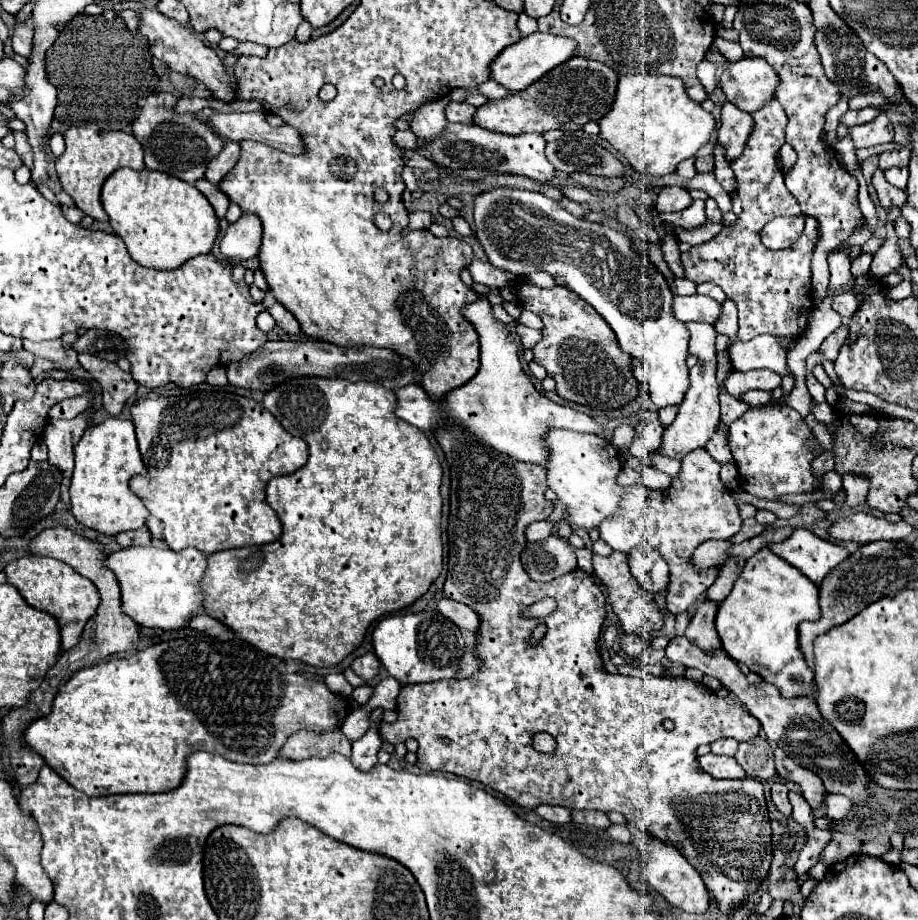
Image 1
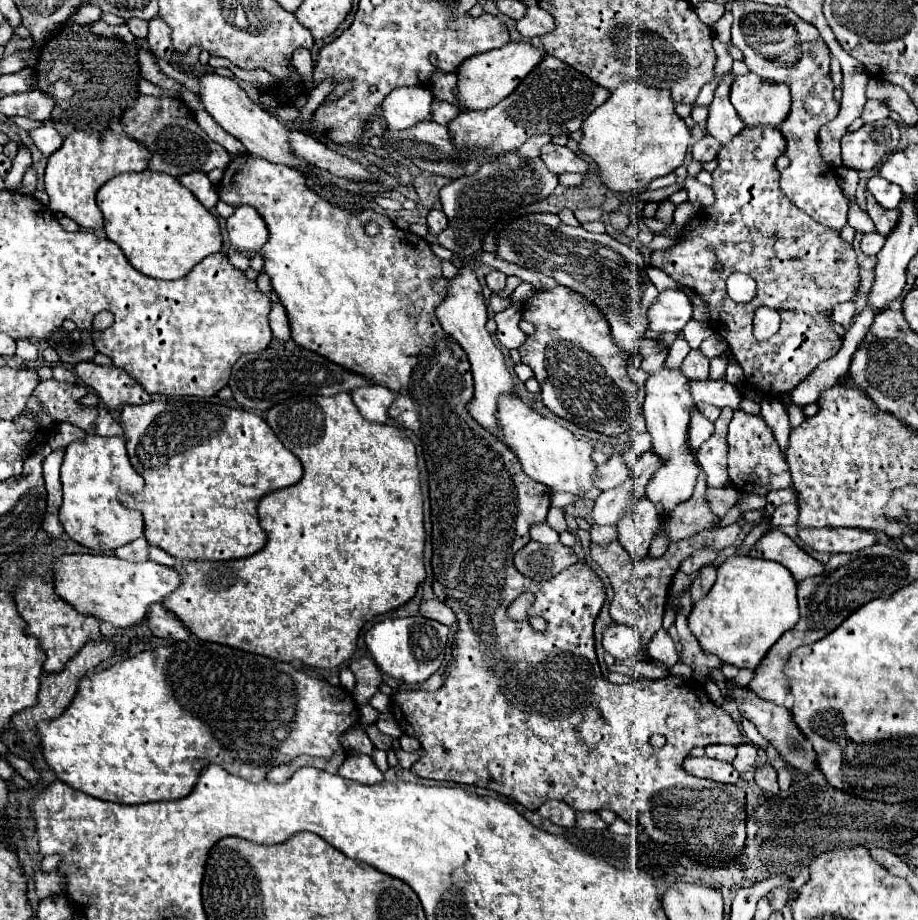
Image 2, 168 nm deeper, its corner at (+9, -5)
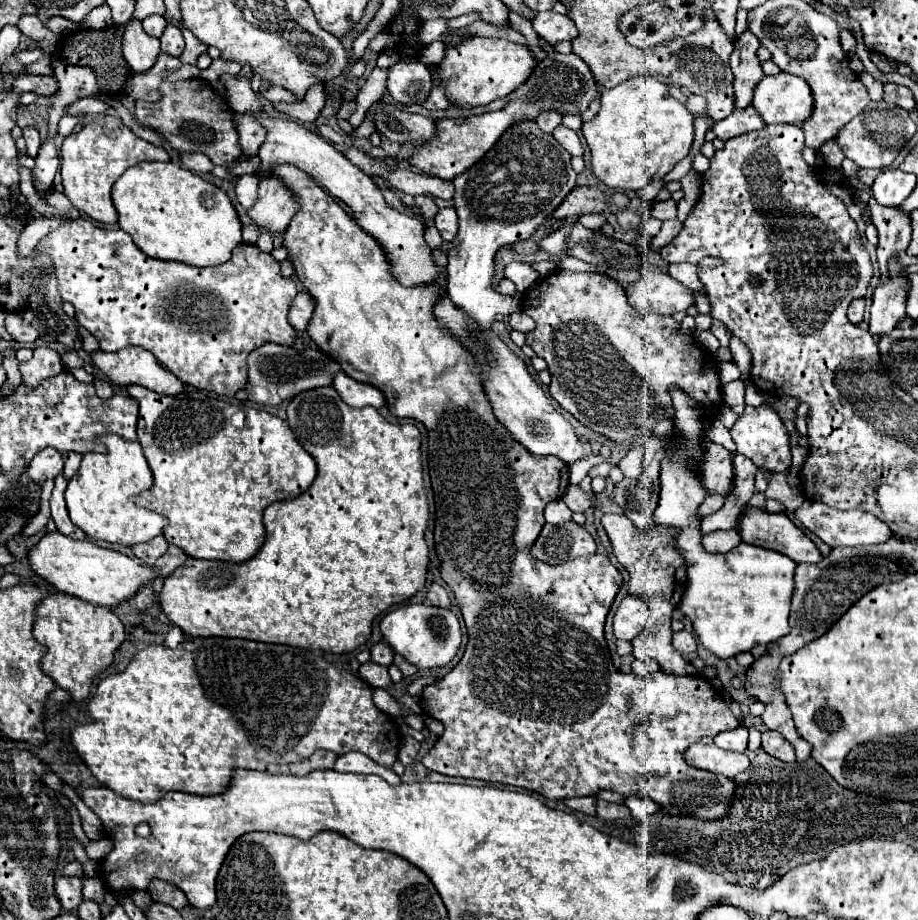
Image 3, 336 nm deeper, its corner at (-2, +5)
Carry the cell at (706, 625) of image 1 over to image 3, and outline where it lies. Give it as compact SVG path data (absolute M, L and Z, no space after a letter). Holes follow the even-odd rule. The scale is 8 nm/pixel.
M731 528L731 530L715 530L711 534L705 534L701 538L701 542L703 542L703 548L707 552L725 554L725 552L729 552L731 548L735 548L741 542L741 536L737 534L735 528Z

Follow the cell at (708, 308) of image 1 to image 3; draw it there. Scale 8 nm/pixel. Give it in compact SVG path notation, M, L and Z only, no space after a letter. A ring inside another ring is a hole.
M647 272L641 282L627 286L627 300L641 316L669 314L687 310L695 304L693 292L663 272Z

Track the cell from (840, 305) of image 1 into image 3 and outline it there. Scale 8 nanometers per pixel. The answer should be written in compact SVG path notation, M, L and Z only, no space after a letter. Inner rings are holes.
M863 298L851 302L851 306L849 306L849 322L859 324L863 320L863 310L865 310L865 300Z

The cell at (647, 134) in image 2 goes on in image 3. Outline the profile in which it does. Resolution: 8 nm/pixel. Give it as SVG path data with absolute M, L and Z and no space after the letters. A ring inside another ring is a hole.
M637 76L615 88L603 88L601 110L581 128L591 150L595 176L611 188L633 192L639 192L651 180L661 180L689 154L693 120L693 114L669 94L661 80Z

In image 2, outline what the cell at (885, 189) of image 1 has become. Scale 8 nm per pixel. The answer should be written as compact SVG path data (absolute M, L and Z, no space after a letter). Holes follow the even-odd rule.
M866 192L866 200L868 200L866 212L874 220L876 232L882 234L882 236L888 236L892 232L892 228L896 226L900 210L898 208L880 208L880 204L876 204L876 200L872 200L870 192Z

